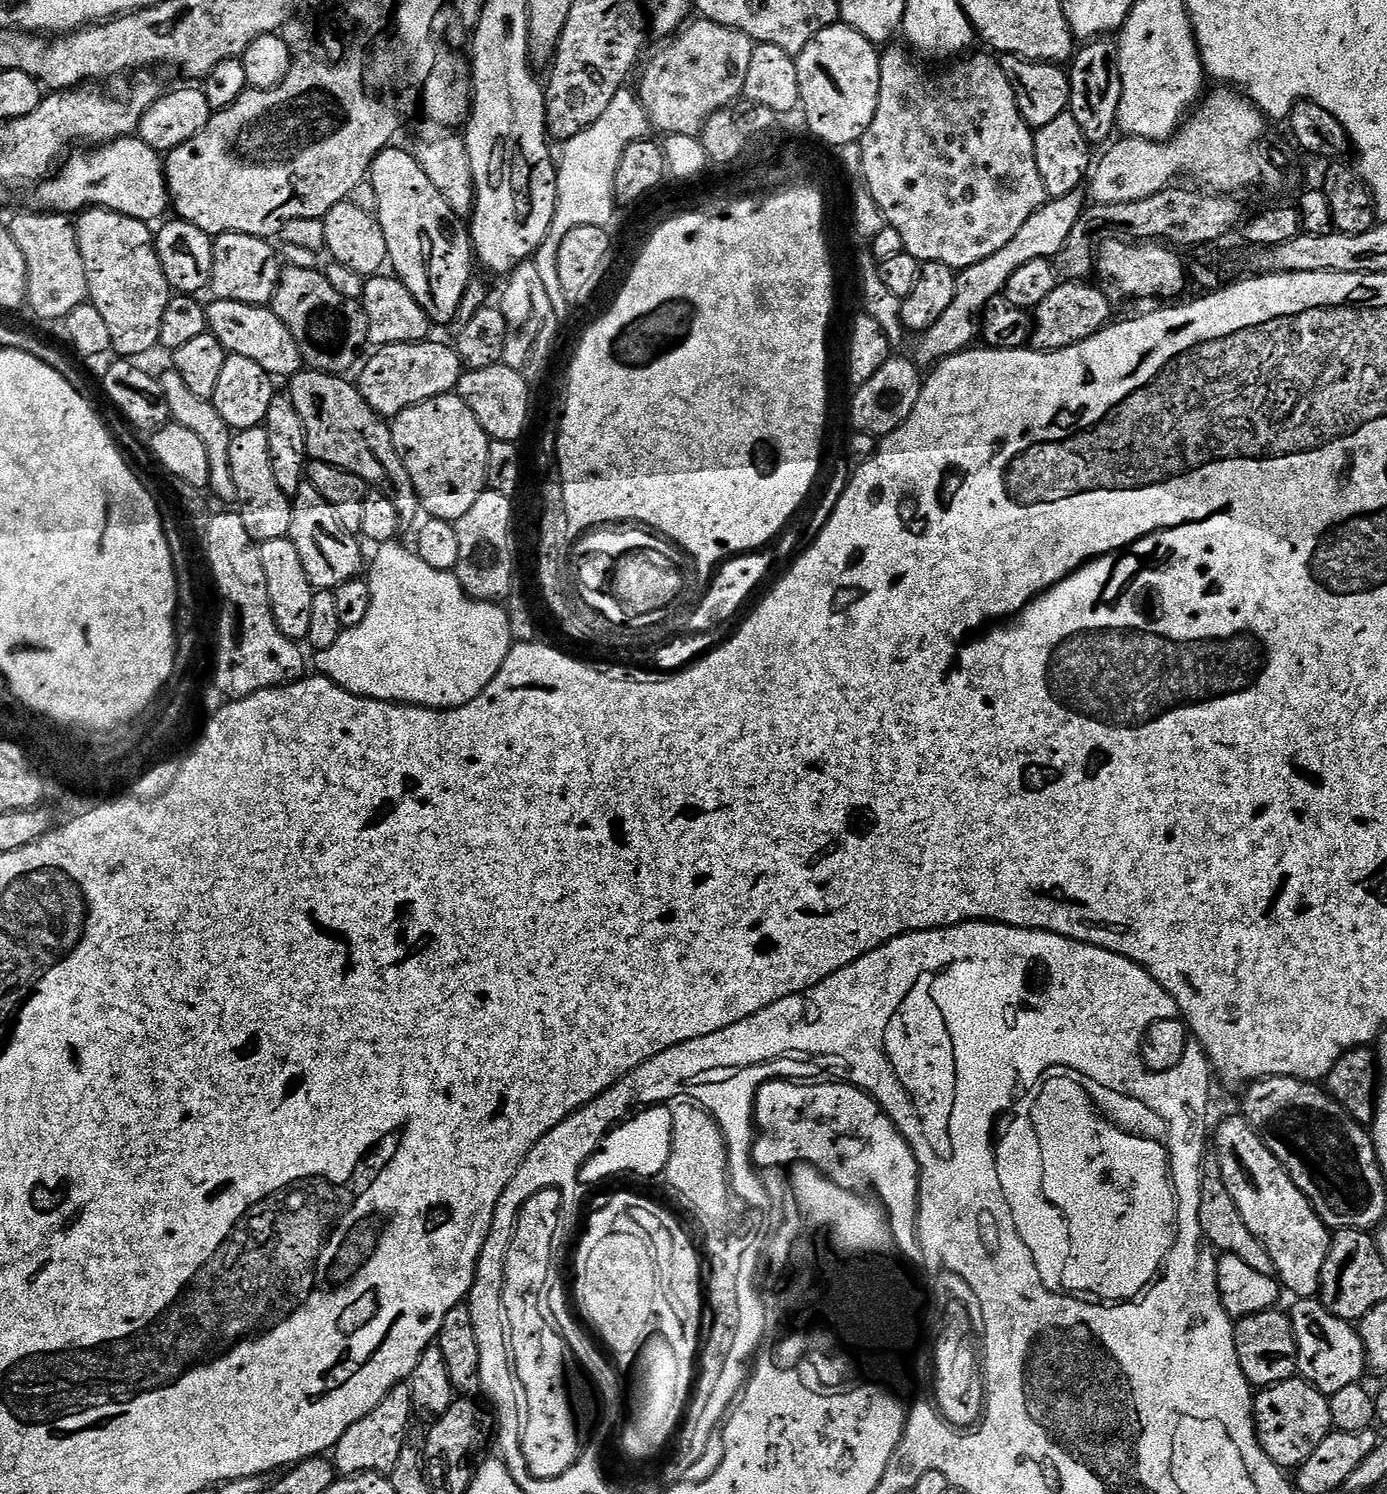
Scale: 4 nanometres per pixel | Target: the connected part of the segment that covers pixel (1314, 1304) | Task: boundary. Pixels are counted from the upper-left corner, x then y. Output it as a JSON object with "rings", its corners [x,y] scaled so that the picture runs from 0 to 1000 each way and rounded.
{"rings":[[[937,869],[930,876],[932,890],[936,901],[934,914],[937,920],[955,934],[965,933],[970,928],[980,926],[985,921],[986,910],[980,891],[973,884],[965,882],[955,876],[949,869]]]}

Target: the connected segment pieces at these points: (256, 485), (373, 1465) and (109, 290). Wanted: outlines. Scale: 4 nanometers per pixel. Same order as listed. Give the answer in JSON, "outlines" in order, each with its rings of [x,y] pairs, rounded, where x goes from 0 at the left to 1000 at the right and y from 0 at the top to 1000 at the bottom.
{"outlines":[[[[190,285],[168,291],[166,296],[166,317],[169,317],[169,337],[177,355],[180,355],[180,360],[185,363],[195,363],[195,360],[208,359],[211,335],[203,331],[198,321],[198,314],[195,312],[195,295]]],[[[292,925],[284,928],[264,949],[255,952],[241,970],[241,982],[246,989],[256,989],[260,987],[280,987],[287,979],[287,973],[290,973],[291,967],[295,963],[294,955],[298,951],[297,942],[297,927]]],[[[65,139],[57,143],[56,147],[54,148],[55,159],[56,159],[56,165],[59,167],[59,178],[62,178],[62,189],[63,189],[63,201],[69,207],[71,210],[74,210],[74,213],[76,215],[76,218],[79,221],[79,229],[81,230],[81,236],[87,240],[101,240],[98,238],[104,238],[110,232],[111,234],[115,230],[115,222],[117,221],[117,210],[120,210],[120,205],[124,200],[125,193],[121,192],[121,187],[117,181],[117,175],[112,169],[112,161],[111,155],[105,148],[97,147],[87,142],[81,142],[79,139]]]]}

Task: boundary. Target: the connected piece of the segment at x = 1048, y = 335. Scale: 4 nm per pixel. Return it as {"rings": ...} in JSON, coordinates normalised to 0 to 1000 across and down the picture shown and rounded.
{"rings":[[[766,188],[745,207],[743,232],[750,236],[762,236],[790,225],[801,215],[802,205],[793,194],[779,188]]]}

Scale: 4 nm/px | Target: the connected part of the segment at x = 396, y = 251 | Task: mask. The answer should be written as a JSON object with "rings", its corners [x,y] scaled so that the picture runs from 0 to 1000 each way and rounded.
{"rings":[[[280,98],[274,102],[267,116],[273,129],[273,141],[270,144],[274,148],[275,157],[278,157],[280,177],[286,187],[298,197],[298,202],[304,205],[312,218],[325,218],[334,197],[342,187],[342,168],[338,151],[324,141],[324,135],[322,135],[322,133],[316,130],[313,122],[307,119],[307,114],[304,114],[299,104],[286,98]]]}

